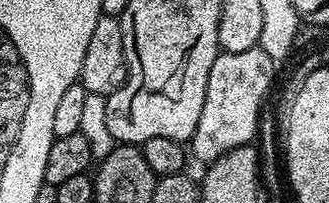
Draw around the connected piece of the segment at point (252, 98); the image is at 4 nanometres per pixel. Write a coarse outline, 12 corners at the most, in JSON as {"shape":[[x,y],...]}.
{"shape":[[223,51],[189,151],[216,163],[256,138],[276,60]]}

